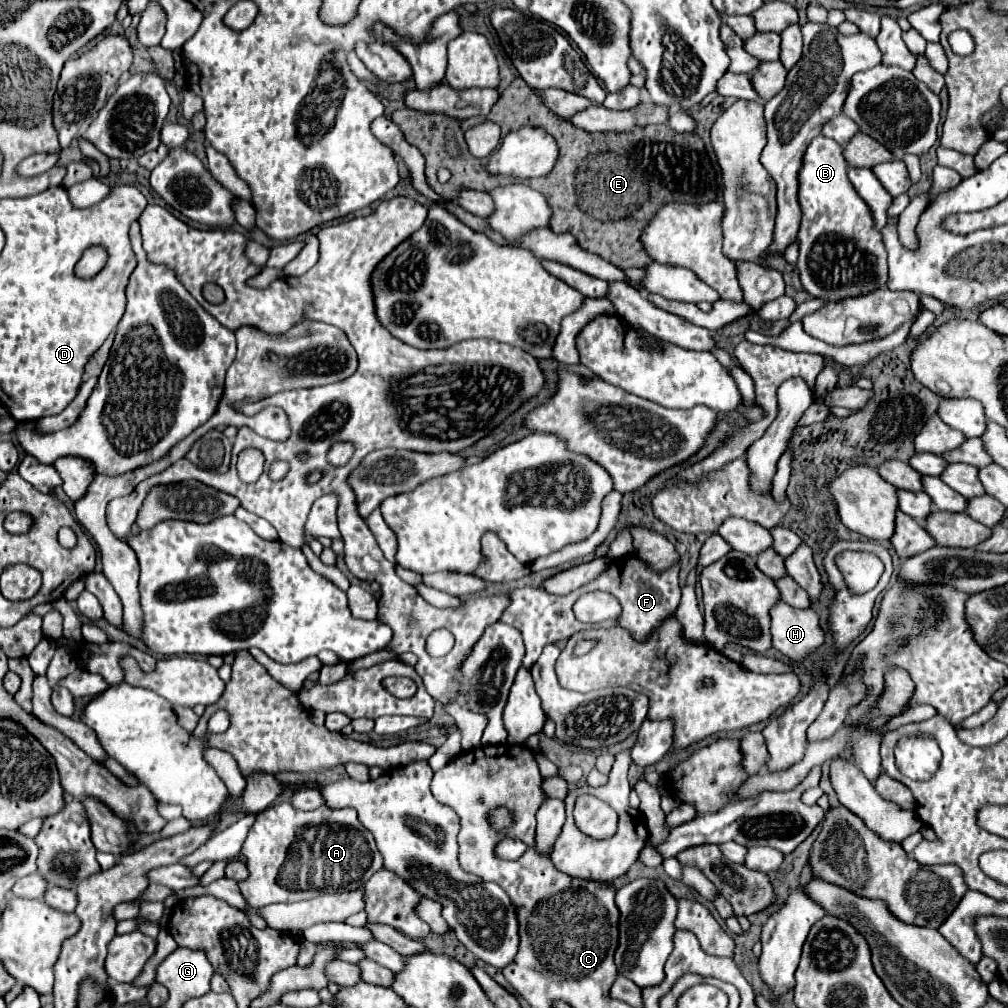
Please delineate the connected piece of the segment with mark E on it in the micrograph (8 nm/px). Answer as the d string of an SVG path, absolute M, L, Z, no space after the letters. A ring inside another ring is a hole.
M515 78L513 84L501 94L487 120L499 124L501 138L527 124L541 126L557 138L559 162L555 172L547 178L525 180L525 184L545 194L551 202L551 230L555 234L573 234L583 250L601 256L621 270L645 268L653 262L643 248L641 234L661 206L669 202L707 204L717 200L717 174L699 134L679 134L667 124L645 126L621 134L591 134L571 126L569 120L551 112L543 104L541 96L535 94L523 78ZM577 170L579 198L575 196Z

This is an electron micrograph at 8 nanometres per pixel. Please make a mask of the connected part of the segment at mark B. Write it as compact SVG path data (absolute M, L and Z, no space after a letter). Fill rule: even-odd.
M815 138L807 148L803 158L803 170L799 172L799 202L803 210L801 228L799 228L799 260L797 270L801 276L801 284L807 294L819 300L845 300L853 296L863 296L873 290L885 288L887 274L887 250L881 240L881 232L875 228L875 220L871 218L871 210L865 200L855 192L847 178L847 160L843 158L843 148L831 138Z

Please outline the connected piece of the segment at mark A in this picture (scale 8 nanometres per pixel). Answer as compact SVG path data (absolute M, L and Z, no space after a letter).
M289 802L275 804L275 808L267 808L257 816L255 824L247 834L241 854L247 858L249 878L245 882L239 882L239 888L243 890L249 906L255 908L263 908L275 902L309 900L321 892L359 890L363 888L363 882L367 882L367 878L371 878L383 866L381 854L373 842L373 834L361 822L357 822L355 810L333 810L321 806L315 812L301 812L295 810Z

